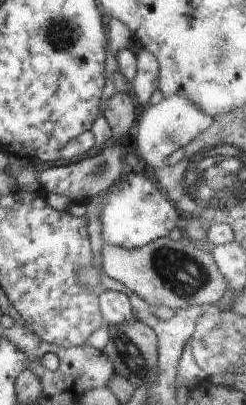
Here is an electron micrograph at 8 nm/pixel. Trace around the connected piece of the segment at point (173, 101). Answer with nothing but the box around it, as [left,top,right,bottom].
[132,95,214,170]

